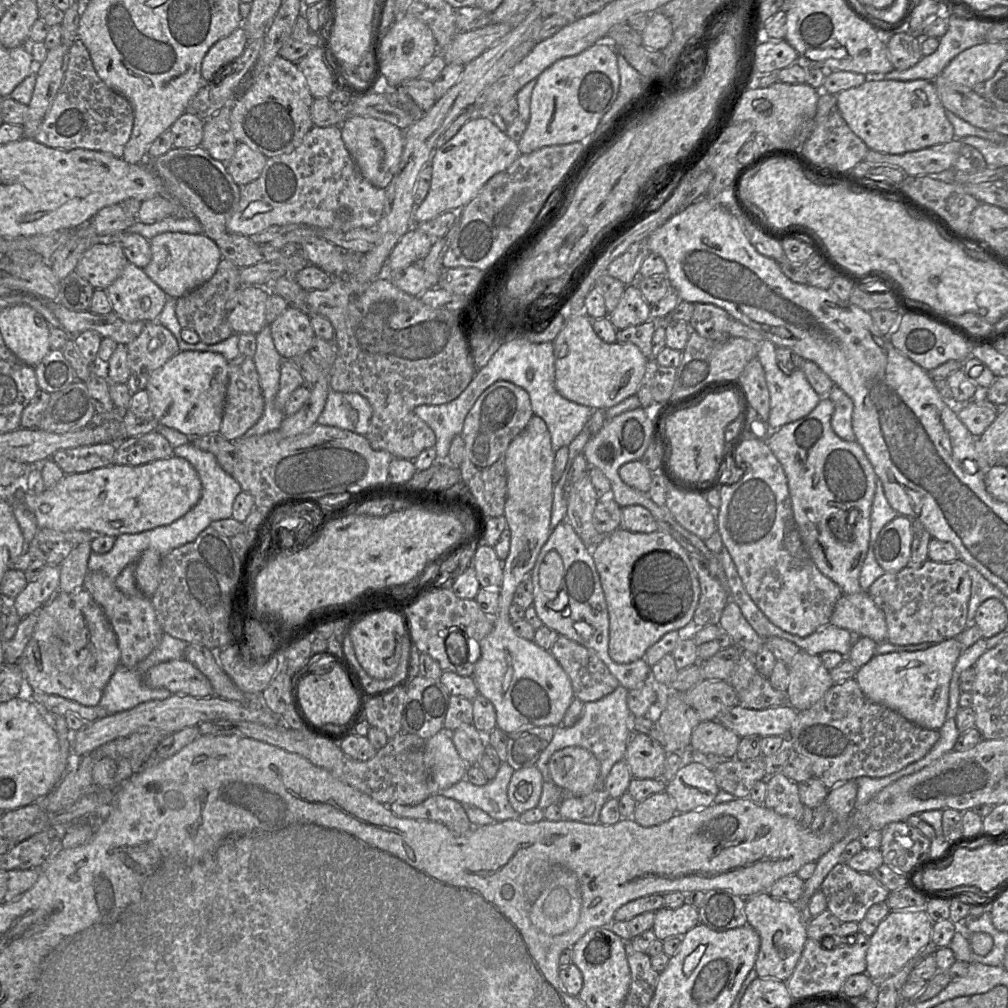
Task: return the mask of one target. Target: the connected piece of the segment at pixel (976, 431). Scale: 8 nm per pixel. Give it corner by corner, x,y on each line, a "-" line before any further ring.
978,396
963,405
956,405
956,412
960,421
970,433
979,438
994,422
999,408
989,402
985,397

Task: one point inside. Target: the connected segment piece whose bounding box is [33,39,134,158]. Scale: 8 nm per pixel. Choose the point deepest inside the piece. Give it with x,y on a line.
87,114

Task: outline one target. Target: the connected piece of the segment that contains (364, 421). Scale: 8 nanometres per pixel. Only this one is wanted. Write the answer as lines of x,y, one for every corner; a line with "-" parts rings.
330,390
317,424
366,435
371,417
371,405
361,394

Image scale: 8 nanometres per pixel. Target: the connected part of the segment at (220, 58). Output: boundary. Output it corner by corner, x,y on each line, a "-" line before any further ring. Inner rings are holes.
243,28
218,40
202,60
201,74
205,81
212,81
219,71
236,60
244,52
249,38

